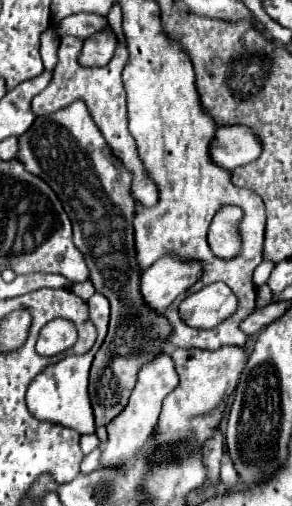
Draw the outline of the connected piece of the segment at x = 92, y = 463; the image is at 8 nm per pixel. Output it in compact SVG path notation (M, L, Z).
M96 448L96 450L90 452L88 456L84 456L84 460L82 460L80 464L80 472L82 472L82 474L92 474L98 466L100 466L100 450Z

